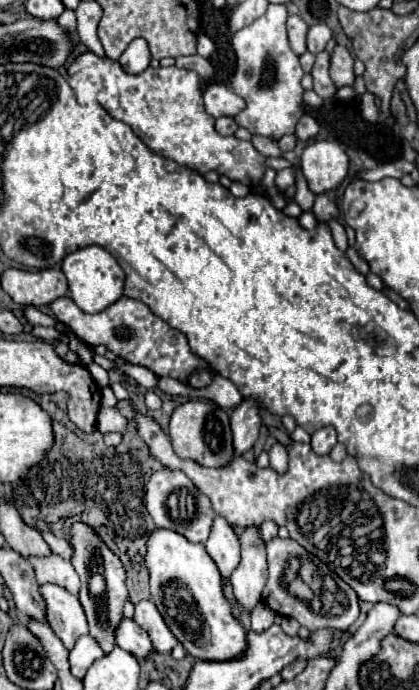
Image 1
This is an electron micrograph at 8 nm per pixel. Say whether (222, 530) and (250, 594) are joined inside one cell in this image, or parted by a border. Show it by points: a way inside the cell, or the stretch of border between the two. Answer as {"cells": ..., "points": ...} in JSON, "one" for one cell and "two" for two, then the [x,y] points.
{"cells":"two","points":[[230,579],[233,570],[238,566],[238,561],[240,561],[239,537]]}

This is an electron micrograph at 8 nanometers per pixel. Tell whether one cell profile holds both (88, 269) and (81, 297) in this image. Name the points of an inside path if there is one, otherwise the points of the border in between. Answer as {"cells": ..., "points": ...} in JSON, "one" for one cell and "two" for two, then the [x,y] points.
{"cells":"one","points":[[86,294]]}

